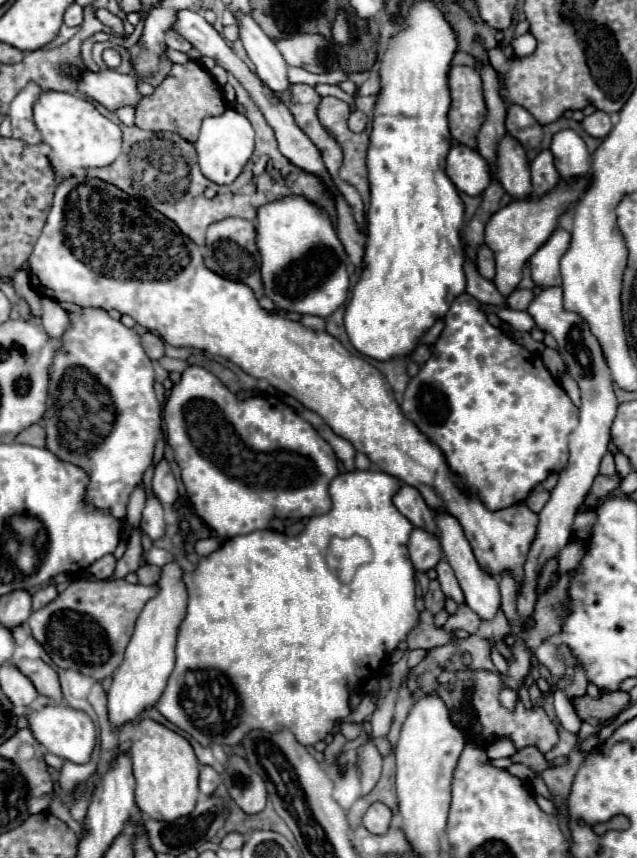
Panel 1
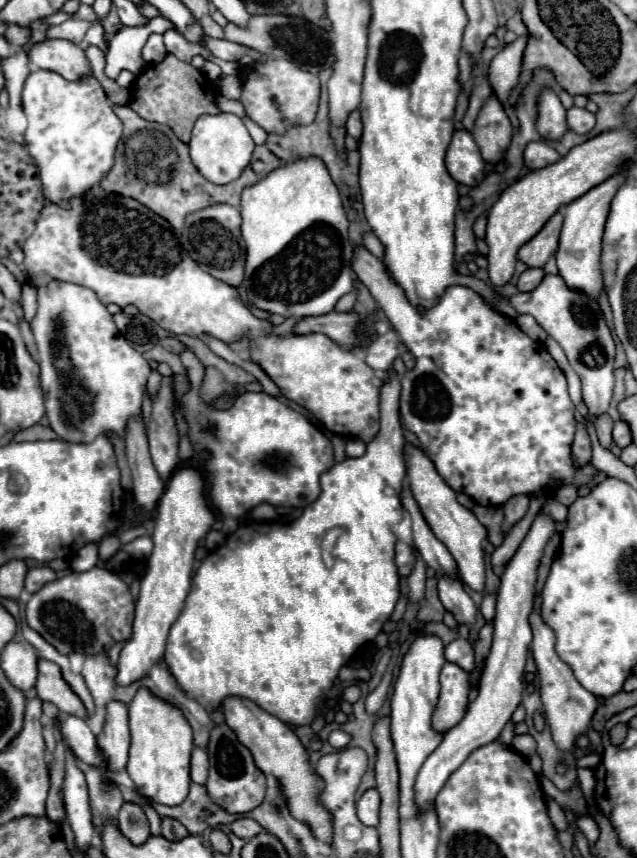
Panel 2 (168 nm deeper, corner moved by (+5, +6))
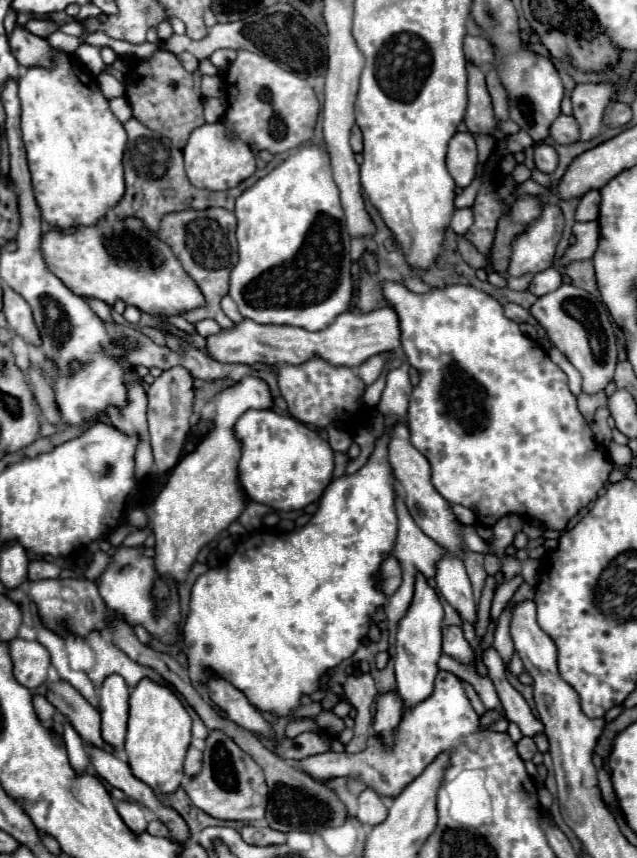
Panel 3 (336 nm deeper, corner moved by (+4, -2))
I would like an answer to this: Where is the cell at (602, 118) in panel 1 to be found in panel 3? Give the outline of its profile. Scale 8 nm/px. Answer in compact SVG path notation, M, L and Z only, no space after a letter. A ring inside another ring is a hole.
M561 114L557 122L553 122L551 126L551 138L559 144L573 144L579 140L579 136L581 136L581 128L573 116Z

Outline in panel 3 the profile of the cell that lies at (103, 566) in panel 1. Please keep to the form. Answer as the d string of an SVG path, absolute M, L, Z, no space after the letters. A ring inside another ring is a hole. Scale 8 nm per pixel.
M135 528L135 530L125 538L125 542L123 542L121 546L125 546L125 548L137 548L137 546L143 546L145 538L147 538L147 530L137 530L137 528Z

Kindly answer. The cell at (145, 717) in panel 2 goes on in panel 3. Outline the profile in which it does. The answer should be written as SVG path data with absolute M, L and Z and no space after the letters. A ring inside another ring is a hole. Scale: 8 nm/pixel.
M141 680L129 698L129 726L125 740L127 764L135 778L151 786L155 794L173 794L183 778L183 762L191 744L191 716L181 700L167 688Z

